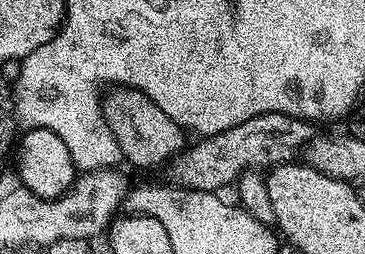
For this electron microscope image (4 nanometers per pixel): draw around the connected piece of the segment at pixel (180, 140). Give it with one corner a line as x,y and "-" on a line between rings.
113,88
104,95
101,111
121,149
121,157
141,170
153,170
165,161
176,159
186,149
186,131
159,104
155,104
145,93
136,88

